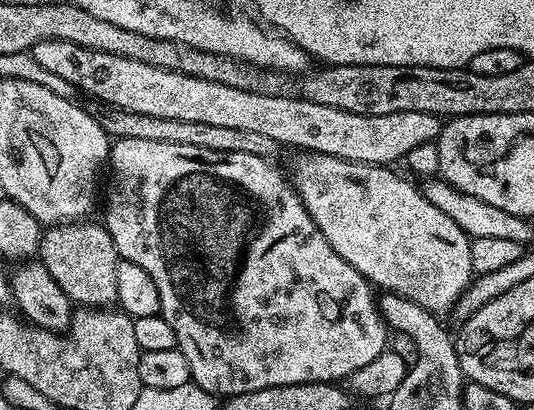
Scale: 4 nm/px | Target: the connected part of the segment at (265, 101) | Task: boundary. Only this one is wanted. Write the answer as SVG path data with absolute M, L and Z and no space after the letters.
M45 40L36 42L29 50L30 56L49 70L72 82L83 97L91 96L102 104L111 104L122 112L135 112L138 116L151 116L154 120L179 120L182 124L207 124L210 128L227 128L230 132L251 132L254 136L267 136L274 144L291 144L302 148L303 153L319 152L332 158L344 158L365 164L393 165L393 160L401 161L408 150L424 146L424 142L435 142L442 132L443 117L419 112L400 114L348 114L348 110L336 110L336 106L320 106L320 102L303 100L300 96L269 96L248 90L236 90L236 86L224 86L220 82L208 82L202 78L192 78L183 72L169 72L158 66L148 66L146 62L136 62L130 58L120 58L120 54L104 54L104 50L88 50L76 46L76 42Z

